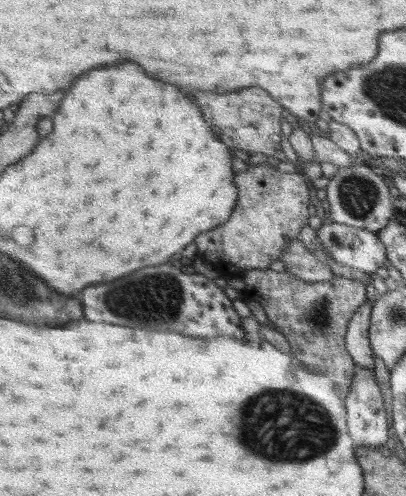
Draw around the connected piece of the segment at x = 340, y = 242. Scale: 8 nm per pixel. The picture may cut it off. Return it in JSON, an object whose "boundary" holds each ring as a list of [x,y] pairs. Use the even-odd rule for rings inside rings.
{"boundary":[[[327,221],[316,231],[318,241],[338,265],[353,267],[368,274],[387,267],[384,244],[377,233]]]}

